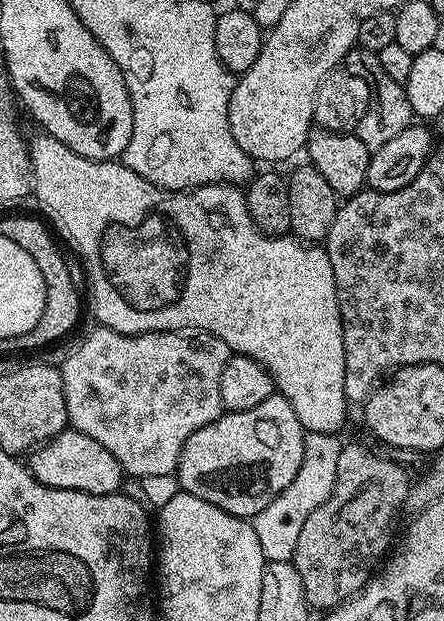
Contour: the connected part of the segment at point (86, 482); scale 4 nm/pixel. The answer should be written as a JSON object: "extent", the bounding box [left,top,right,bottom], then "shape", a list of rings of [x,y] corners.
{"extent":[28,428,124,494],"shape":[[[67,428],[61,430],[54,438],[29,451],[28,469],[33,478],[48,488],[57,490],[75,490],[89,494],[117,494],[124,486],[122,465],[104,448],[104,444],[96,444],[92,436],[84,436],[84,432]]]}

